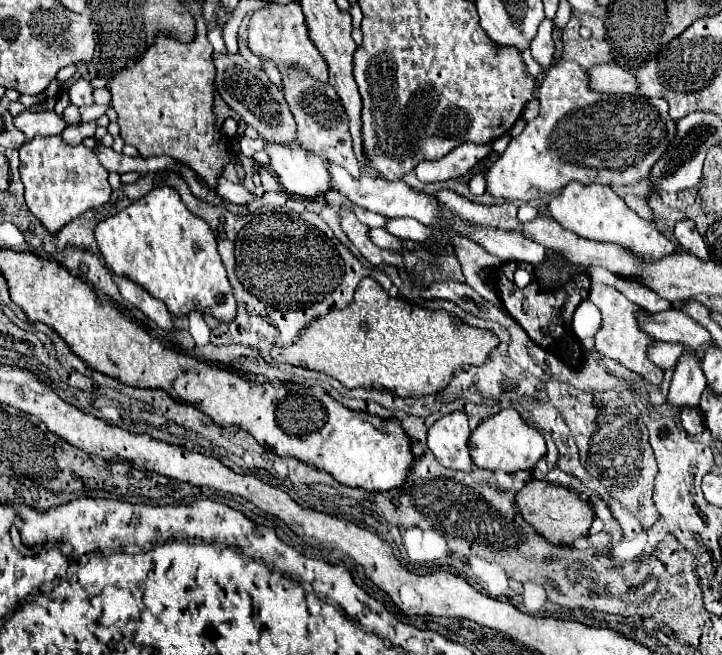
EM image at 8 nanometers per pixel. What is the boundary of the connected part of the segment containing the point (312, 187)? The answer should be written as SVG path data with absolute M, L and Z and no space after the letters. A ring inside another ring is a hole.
M266 144L266 152L272 160L270 168L278 174L278 180L288 194L316 200L326 196L326 192L336 190L322 160L318 156L310 156L298 144L294 148Z

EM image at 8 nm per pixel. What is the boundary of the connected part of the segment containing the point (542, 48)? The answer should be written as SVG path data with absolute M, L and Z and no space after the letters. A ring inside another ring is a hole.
M542 20L540 30L536 34L536 38L532 40L530 46L532 56L538 60L538 64L542 64L544 70L548 70L552 56L554 56L554 42L552 42L552 20Z

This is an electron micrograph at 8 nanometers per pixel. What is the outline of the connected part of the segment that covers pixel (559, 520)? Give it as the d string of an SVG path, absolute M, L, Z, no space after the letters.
M544 480L526 482L524 488L516 494L516 506L524 520L532 524L532 528L552 544L572 544L576 538L588 534L594 520L592 506L584 498L564 486L556 486Z

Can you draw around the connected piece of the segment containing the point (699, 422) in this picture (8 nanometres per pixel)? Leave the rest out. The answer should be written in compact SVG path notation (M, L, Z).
M684 408L684 412L680 412L680 420L682 420L684 430L690 436L696 436L696 434L702 434L704 432L704 420L702 420L702 414L698 410Z

